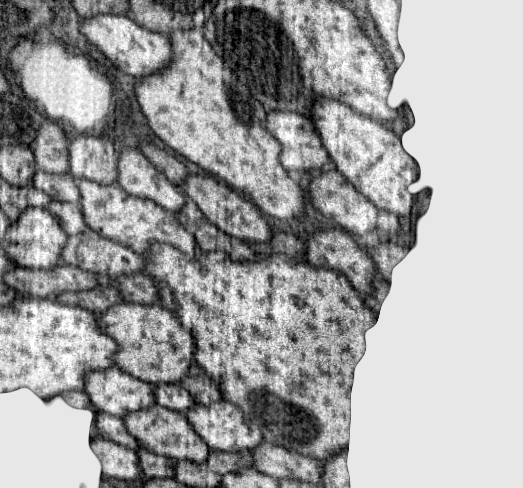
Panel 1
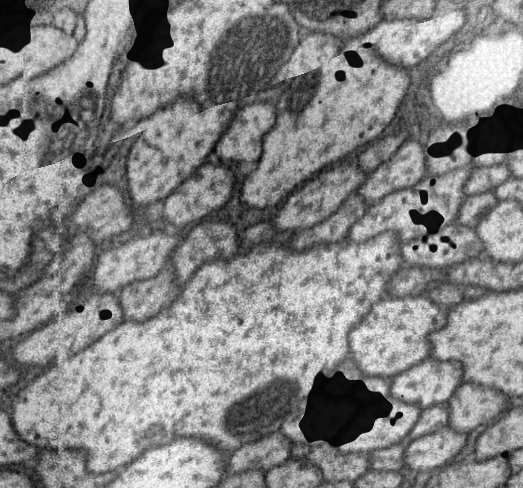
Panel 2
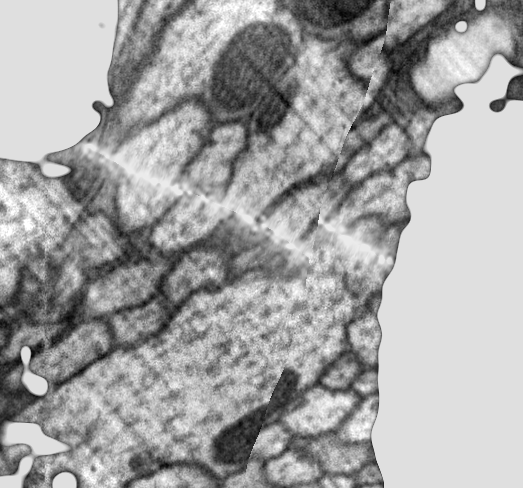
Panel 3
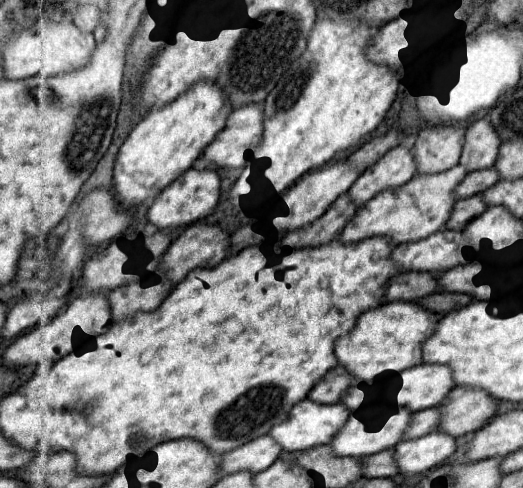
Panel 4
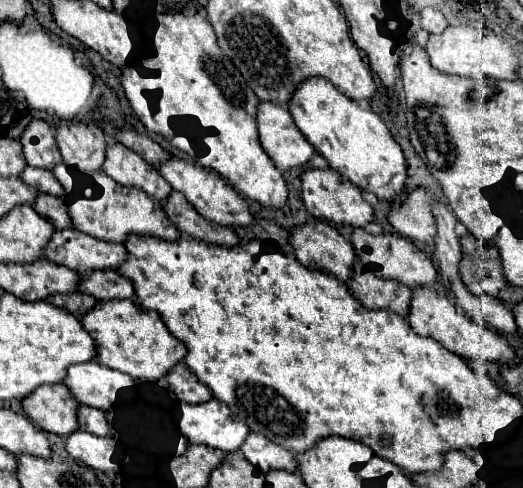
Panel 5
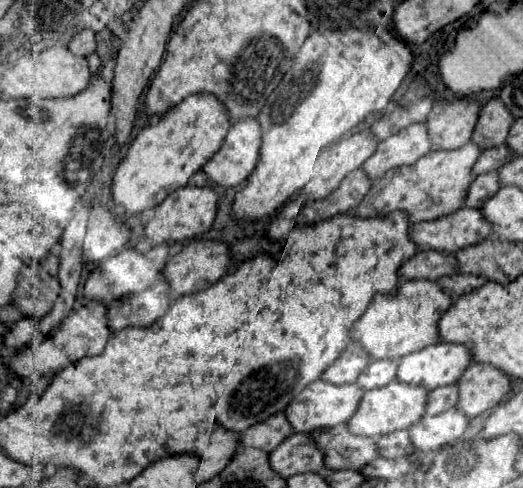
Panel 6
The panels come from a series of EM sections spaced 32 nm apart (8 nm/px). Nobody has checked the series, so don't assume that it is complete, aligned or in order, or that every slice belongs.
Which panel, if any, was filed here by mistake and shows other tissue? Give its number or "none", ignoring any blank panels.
none

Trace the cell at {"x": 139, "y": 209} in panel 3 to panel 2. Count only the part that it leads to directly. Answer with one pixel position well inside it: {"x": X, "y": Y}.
{"x": 175, "y": 145}

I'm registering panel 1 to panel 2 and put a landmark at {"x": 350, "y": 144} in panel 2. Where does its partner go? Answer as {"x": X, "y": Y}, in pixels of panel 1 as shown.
{"x": 190, "y": 151}

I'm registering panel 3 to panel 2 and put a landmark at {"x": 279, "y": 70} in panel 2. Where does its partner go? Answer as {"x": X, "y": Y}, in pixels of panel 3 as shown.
{"x": 283, "y": 77}

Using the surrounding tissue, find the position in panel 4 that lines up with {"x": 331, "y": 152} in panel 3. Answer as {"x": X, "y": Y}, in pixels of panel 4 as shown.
{"x": 345, "y": 138}

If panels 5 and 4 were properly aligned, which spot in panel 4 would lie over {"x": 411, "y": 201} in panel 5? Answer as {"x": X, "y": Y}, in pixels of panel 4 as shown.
{"x": 111, "y": 201}

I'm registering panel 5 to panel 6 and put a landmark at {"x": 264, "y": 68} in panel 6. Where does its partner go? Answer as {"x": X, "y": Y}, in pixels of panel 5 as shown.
{"x": 250, "y": 49}

